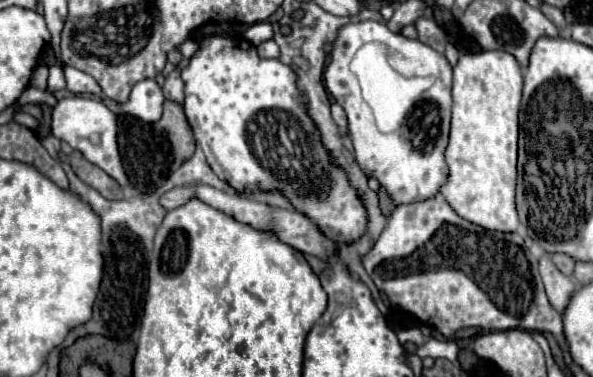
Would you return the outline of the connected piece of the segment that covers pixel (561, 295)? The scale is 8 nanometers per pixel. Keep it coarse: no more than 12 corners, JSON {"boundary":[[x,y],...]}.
{"boundary":[[541,257],[549,303],[563,315],[577,285]]}

